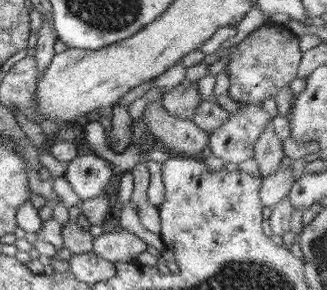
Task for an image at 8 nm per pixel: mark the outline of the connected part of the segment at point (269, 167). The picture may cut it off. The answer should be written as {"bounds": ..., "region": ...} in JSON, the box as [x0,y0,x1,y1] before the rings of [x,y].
{"bounds":[253,120,285,177],"region":[[[272,120],[267,123],[265,131],[255,141],[253,149],[255,149],[253,158],[258,164],[262,177],[271,175],[280,168],[279,164],[285,158],[285,153],[283,153],[283,142],[275,133]]]}

